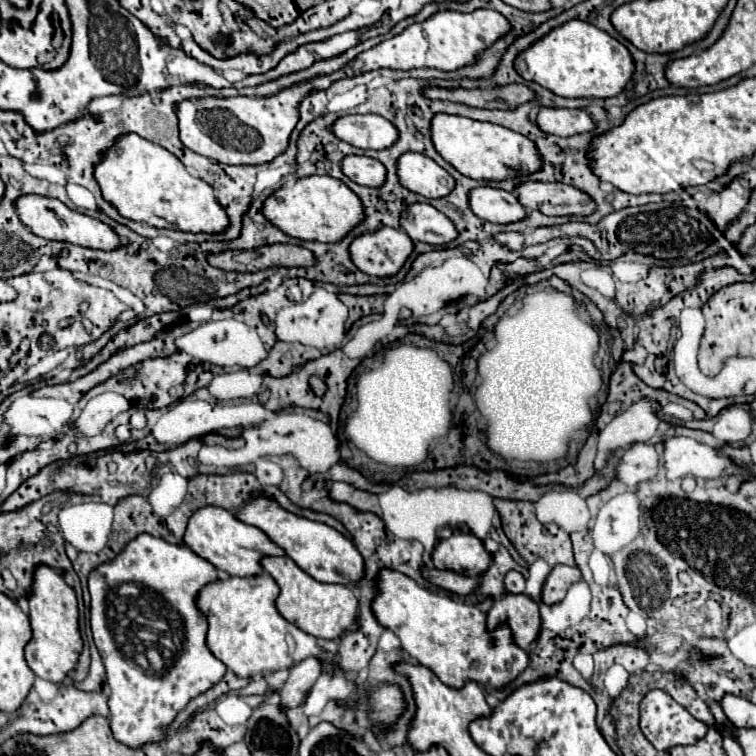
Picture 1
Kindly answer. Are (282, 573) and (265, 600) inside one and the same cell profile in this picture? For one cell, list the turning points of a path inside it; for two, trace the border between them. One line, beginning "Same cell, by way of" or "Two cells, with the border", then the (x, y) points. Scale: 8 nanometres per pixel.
Two cells, with the border (264, 572), (269, 573), (279, 586), (280, 593), (275, 601), (277, 611), (289, 623), (299, 627), (301, 631), (305, 631), (305, 633), (318, 638)

